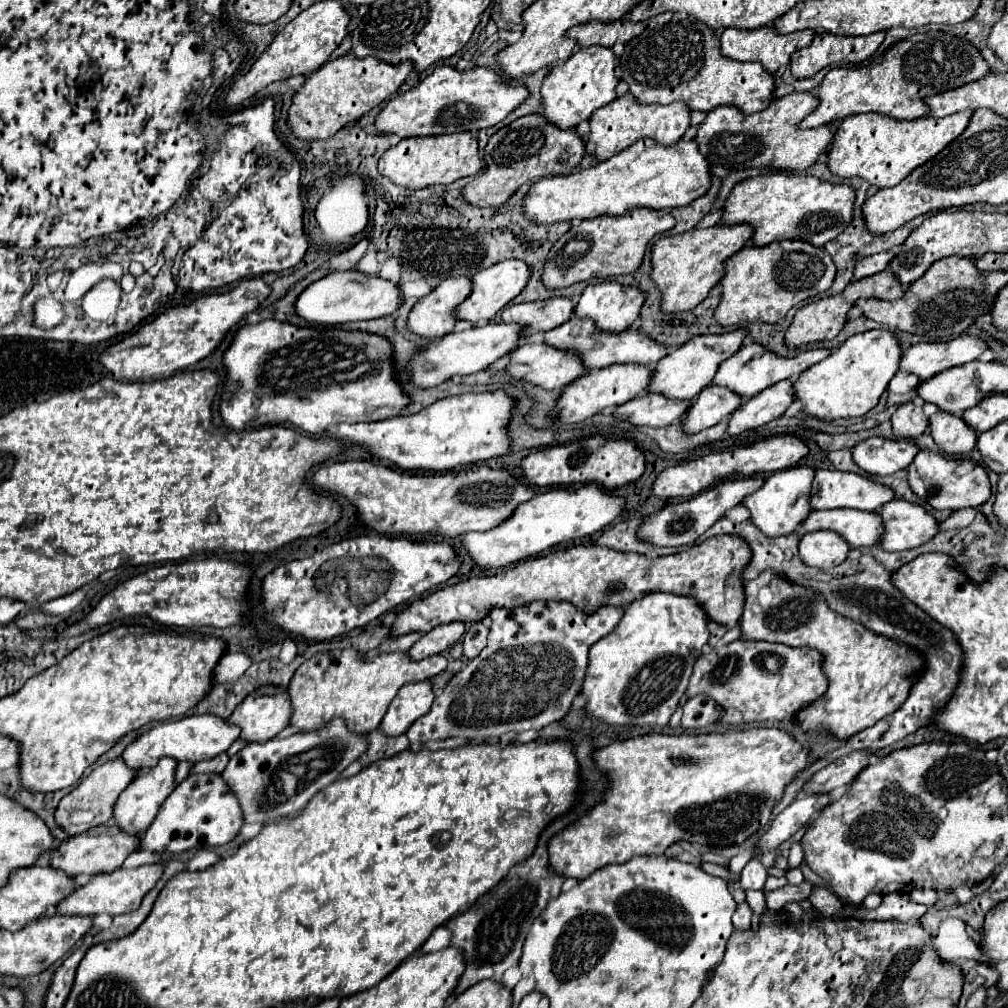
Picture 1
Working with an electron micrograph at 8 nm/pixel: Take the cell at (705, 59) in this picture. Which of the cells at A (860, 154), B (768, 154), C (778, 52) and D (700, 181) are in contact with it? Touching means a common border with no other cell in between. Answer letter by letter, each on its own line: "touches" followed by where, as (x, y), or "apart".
A: apart
B: touches (741, 110)
C: touches (741, 60)
D: apart

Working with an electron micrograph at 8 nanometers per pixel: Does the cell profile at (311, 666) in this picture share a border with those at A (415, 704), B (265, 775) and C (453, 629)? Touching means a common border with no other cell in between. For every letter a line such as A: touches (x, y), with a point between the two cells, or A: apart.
A: touches (396, 694)
B: touches (328, 724)
C: touches (423, 658)

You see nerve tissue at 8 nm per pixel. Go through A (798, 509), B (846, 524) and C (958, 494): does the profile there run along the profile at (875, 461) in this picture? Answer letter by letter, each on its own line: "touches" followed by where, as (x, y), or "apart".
A: apart
B: apart
C: touches (912, 459)

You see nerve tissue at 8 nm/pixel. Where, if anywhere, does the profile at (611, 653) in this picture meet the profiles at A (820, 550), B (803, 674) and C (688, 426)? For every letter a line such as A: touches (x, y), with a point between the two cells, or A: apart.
A: apart
B: touches (691, 672)
C: apart

